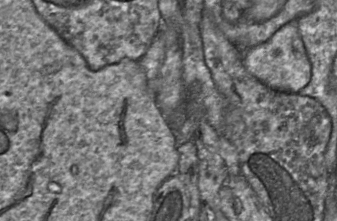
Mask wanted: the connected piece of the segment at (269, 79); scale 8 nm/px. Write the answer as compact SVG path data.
M298 20L290 21L268 41L247 49L243 54L243 65L252 76L278 91L298 93L307 86L311 79L311 64L299 35Z

